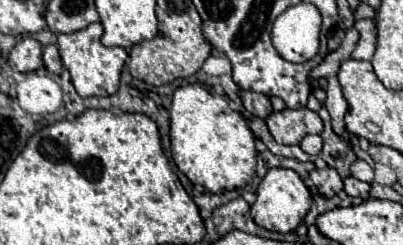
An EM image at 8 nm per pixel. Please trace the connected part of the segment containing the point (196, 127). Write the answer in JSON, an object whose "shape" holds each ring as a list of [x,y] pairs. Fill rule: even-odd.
{"shape":[[[190,83],[174,91],[172,109],[170,109],[170,151],[176,167],[194,183],[202,185],[210,193],[224,193],[244,187],[256,173],[258,153],[254,149],[254,133],[242,119],[242,115],[230,109],[228,101],[216,95],[212,89],[206,89],[202,83]]]}

